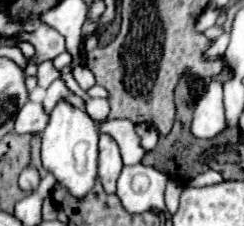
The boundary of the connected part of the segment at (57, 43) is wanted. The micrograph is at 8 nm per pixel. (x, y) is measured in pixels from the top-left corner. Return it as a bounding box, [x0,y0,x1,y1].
[26,21,66,63]

